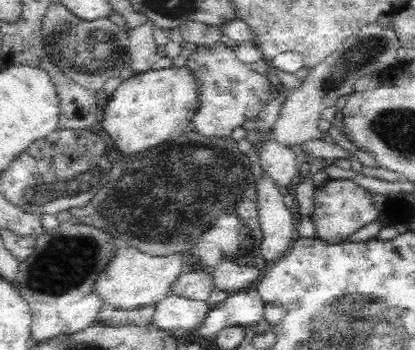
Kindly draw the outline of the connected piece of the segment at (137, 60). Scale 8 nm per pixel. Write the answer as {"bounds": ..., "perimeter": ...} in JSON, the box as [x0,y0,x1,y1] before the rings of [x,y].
{"bounds":[127,18,160,74],"perimeter":[[[146,18],[141,25],[127,31],[131,52],[129,65],[135,74],[151,70],[151,66],[160,58],[157,54],[158,45],[153,39],[155,25]]]}

